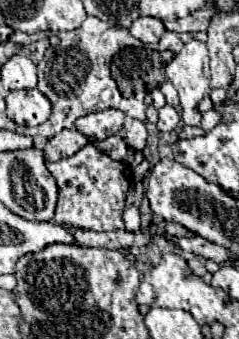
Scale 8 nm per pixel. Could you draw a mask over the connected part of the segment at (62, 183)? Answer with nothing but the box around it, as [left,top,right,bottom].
[46,144,130,230]

